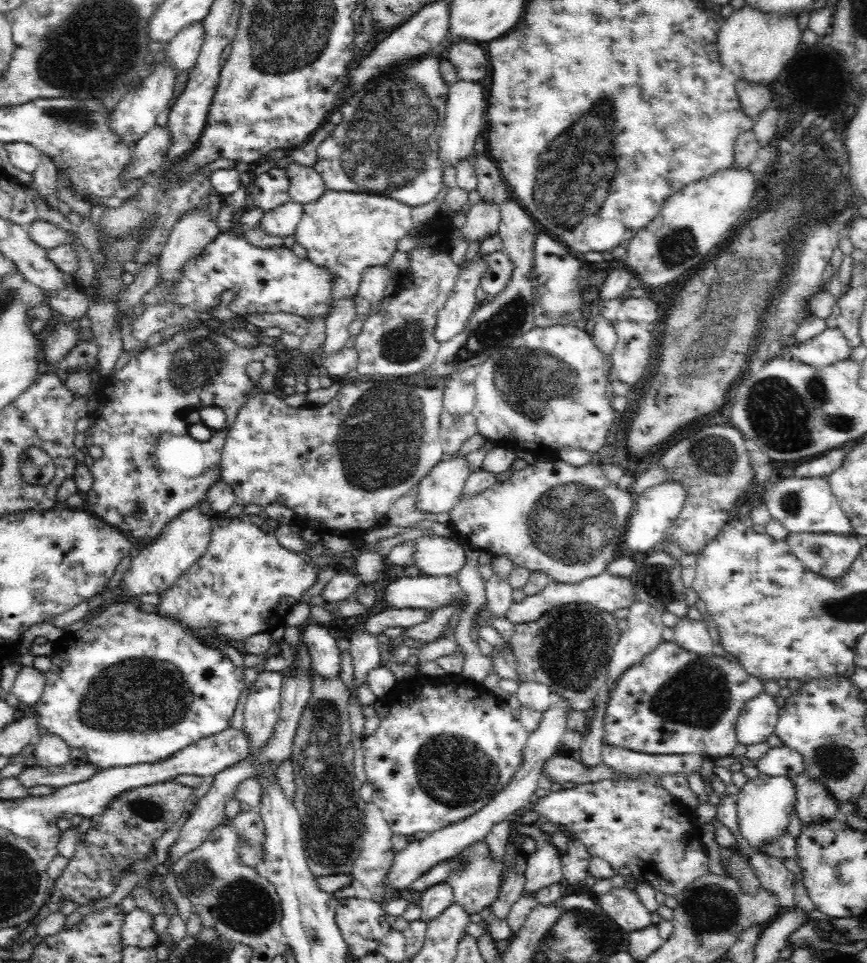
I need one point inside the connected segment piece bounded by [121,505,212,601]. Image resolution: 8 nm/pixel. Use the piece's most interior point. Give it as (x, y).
(182, 541)

